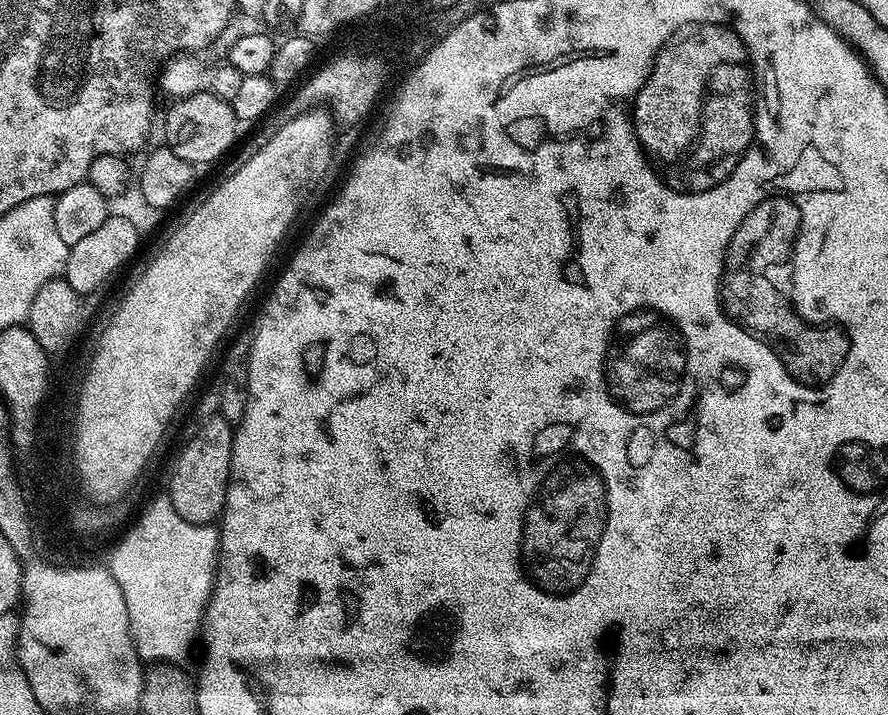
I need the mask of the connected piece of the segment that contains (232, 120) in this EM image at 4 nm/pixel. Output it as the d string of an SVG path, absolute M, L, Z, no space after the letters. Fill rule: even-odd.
M197 90L191 96L177 99L164 120L164 132L168 135L167 147L186 158L194 166L212 164L219 156L227 157L233 151L238 121L231 103L210 92ZM232 148L232 149L231 149ZM229 151L229 152L228 152ZM228 152L228 153L227 153Z

